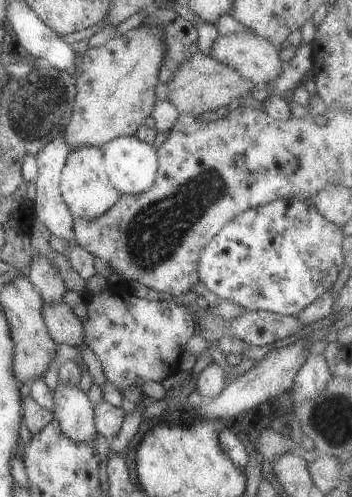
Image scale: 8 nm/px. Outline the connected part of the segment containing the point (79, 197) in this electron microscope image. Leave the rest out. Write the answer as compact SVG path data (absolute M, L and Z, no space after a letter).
M91 145L70 149L60 175L59 189L62 199L68 205L69 213L74 219L85 219L85 221L101 217L107 209L111 209L111 205L121 195L108 179L104 169L102 148Z

